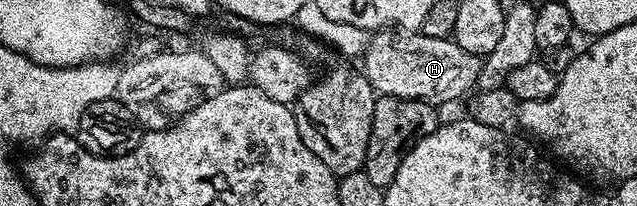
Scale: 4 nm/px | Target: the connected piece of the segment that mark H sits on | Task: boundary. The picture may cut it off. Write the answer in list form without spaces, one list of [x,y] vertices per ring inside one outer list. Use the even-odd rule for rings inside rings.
[[[382,29],[368,36],[363,62],[363,73],[377,95],[422,99],[424,103],[442,105],[460,95],[468,96],[477,87],[483,59],[475,53],[467,53],[467,49],[459,49],[452,38]]]

